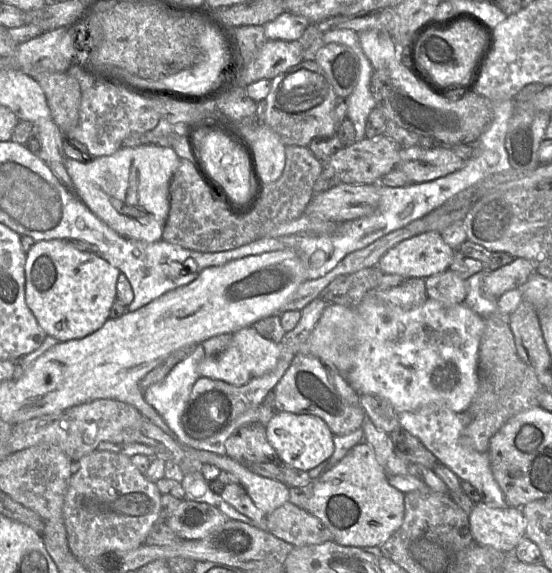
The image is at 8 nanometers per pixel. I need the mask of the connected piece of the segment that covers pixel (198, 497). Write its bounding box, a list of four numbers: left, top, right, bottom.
[181,470,266,530]

